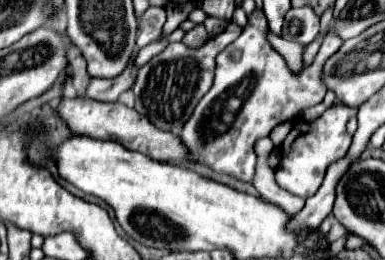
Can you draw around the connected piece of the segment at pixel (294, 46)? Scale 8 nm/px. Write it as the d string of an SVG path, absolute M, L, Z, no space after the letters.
M270 30L269 41L271 41L273 49L277 49L277 51L285 57L287 65L289 65L295 73L299 73L299 69L301 69L301 65L303 65L303 51L305 51L305 47L303 47L303 45L299 47L299 43L289 43L289 41L273 35Z

